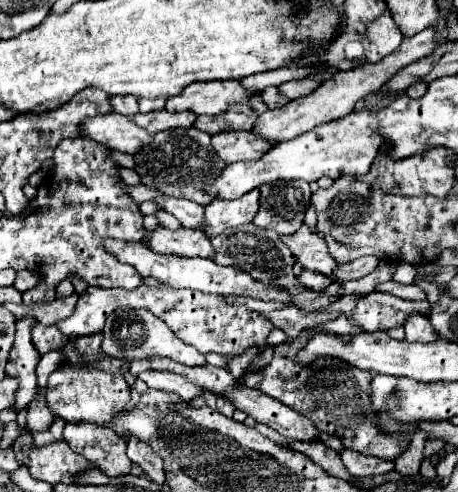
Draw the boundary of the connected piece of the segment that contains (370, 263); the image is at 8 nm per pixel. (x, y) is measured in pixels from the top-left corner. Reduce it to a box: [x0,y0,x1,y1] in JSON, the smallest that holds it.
[332,256,378,282]

